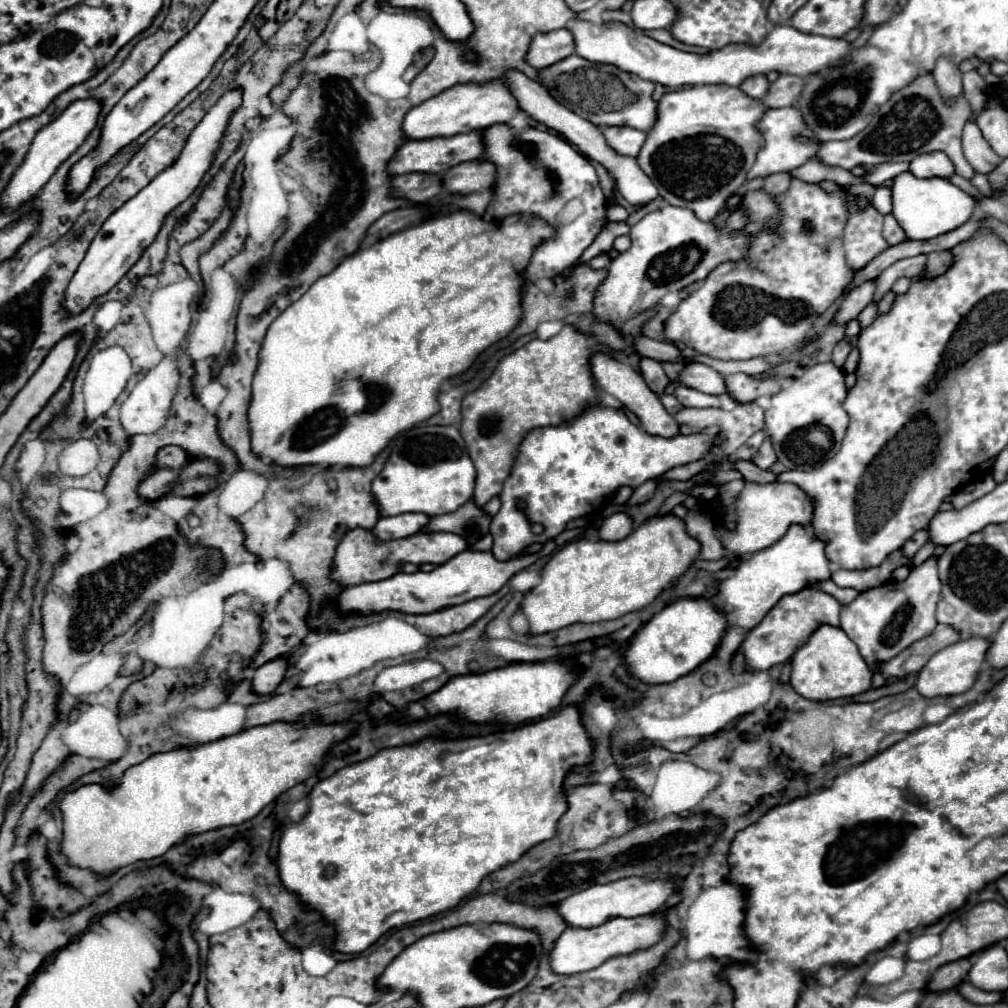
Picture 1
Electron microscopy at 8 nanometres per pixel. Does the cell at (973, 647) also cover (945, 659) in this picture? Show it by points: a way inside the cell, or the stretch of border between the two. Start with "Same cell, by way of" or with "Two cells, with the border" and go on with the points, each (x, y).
Same cell, by way of (961, 653)

